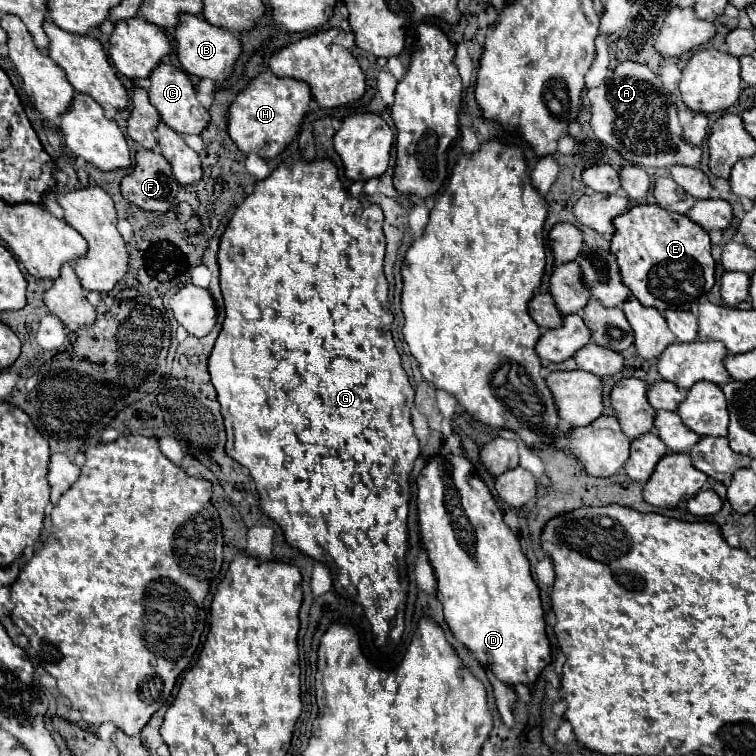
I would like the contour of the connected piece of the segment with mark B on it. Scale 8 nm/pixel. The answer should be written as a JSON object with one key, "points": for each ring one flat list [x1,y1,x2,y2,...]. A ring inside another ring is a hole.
{"points":[[183,14,179,18,175,40,177,40,177,56,179,56,183,70,191,76,209,78,213,82,225,82,231,76,233,66,241,54,241,40,239,38,235,38,225,28,211,26,205,18,199,18,193,14]]}

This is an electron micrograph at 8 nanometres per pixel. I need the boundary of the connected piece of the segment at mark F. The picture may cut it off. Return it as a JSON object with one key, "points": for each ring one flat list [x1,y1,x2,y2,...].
{"points":[[139,150,135,156,135,166,133,172,129,172,121,180,121,194,129,204,139,206,145,212,155,212,155,214,165,214,175,206,175,196,177,196,179,184,175,182,175,176,171,174,169,162,163,158,163,154,153,152,153,150]]}

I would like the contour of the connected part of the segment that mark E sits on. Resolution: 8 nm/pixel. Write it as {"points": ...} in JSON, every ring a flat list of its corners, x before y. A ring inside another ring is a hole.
{"points":[[637,204,627,214,615,218,615,234,611,240,611,254,615,254,621,280,633,296,649,308,657,310,691,310,693,302,709,294,715,284,715,260,711,258,711,242,707,230,683,214,667,212,659,204]]}

